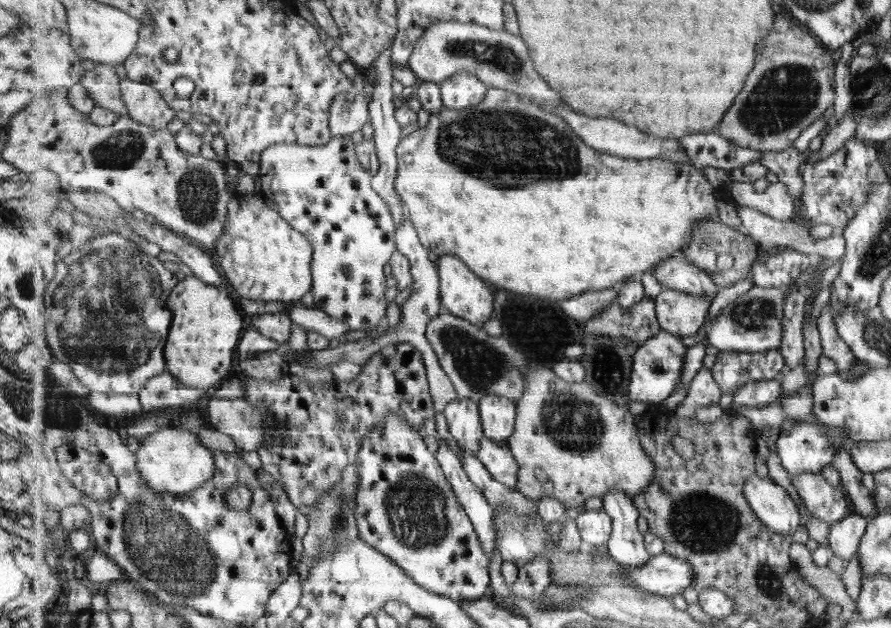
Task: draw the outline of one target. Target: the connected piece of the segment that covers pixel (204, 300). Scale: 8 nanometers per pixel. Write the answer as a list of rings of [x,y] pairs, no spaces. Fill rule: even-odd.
[[[195,275],[177,284],[169,298],[173,324],[166,340],[164,355],[168,371],[188,387],[215,390],[233,370],[235,350],[243,338],[243,316],[229,296],[230,288],[203,282]]]

